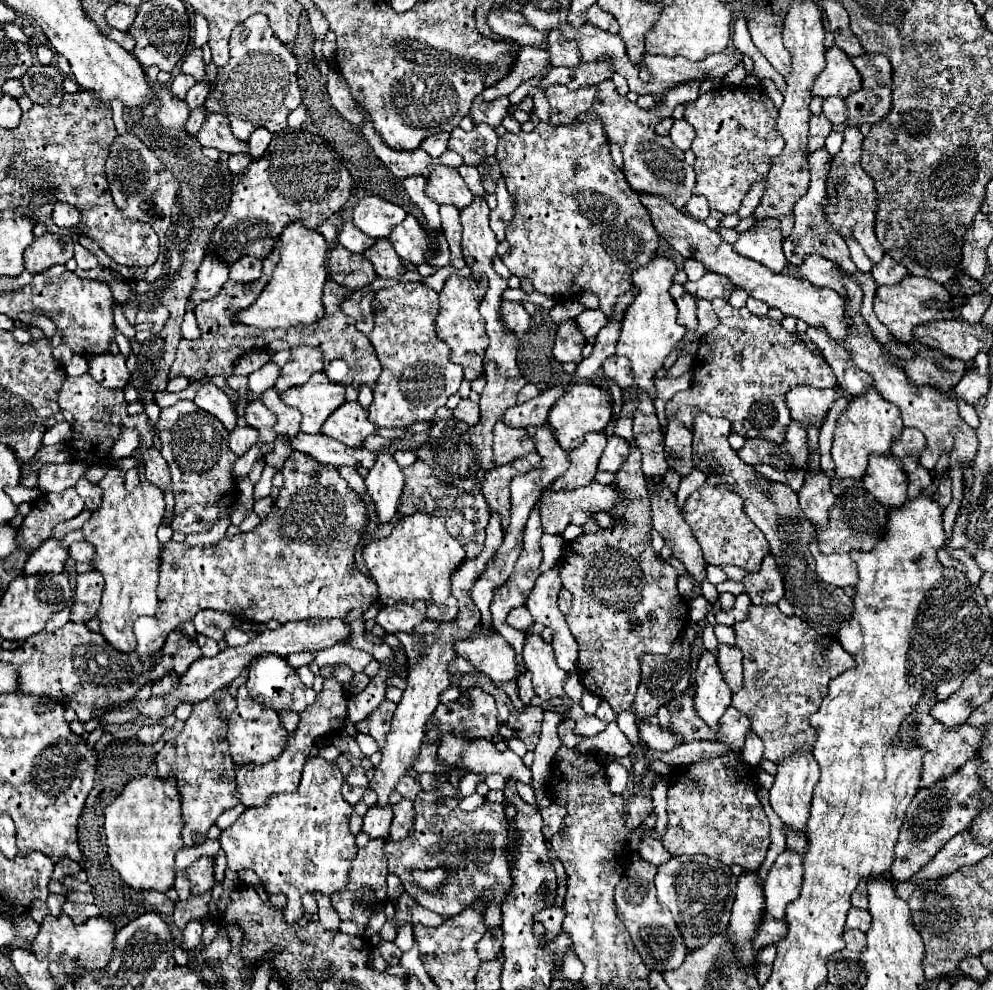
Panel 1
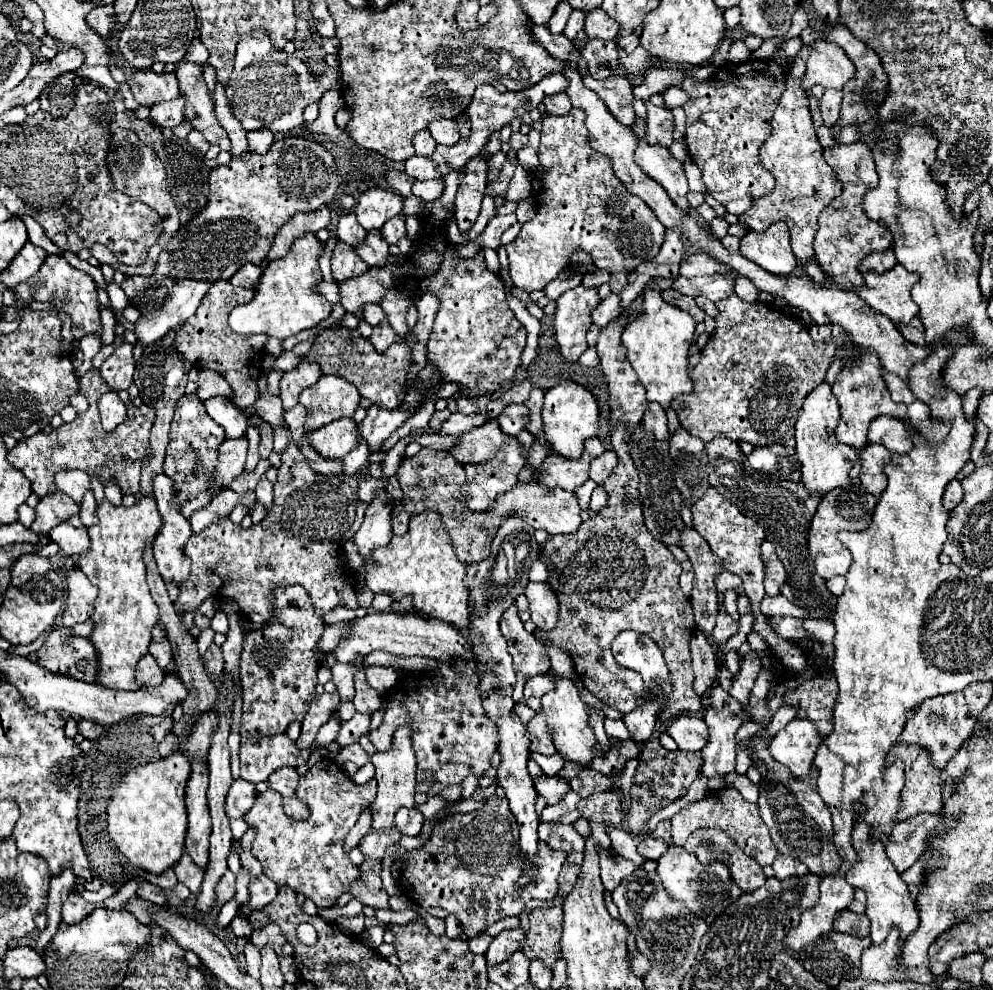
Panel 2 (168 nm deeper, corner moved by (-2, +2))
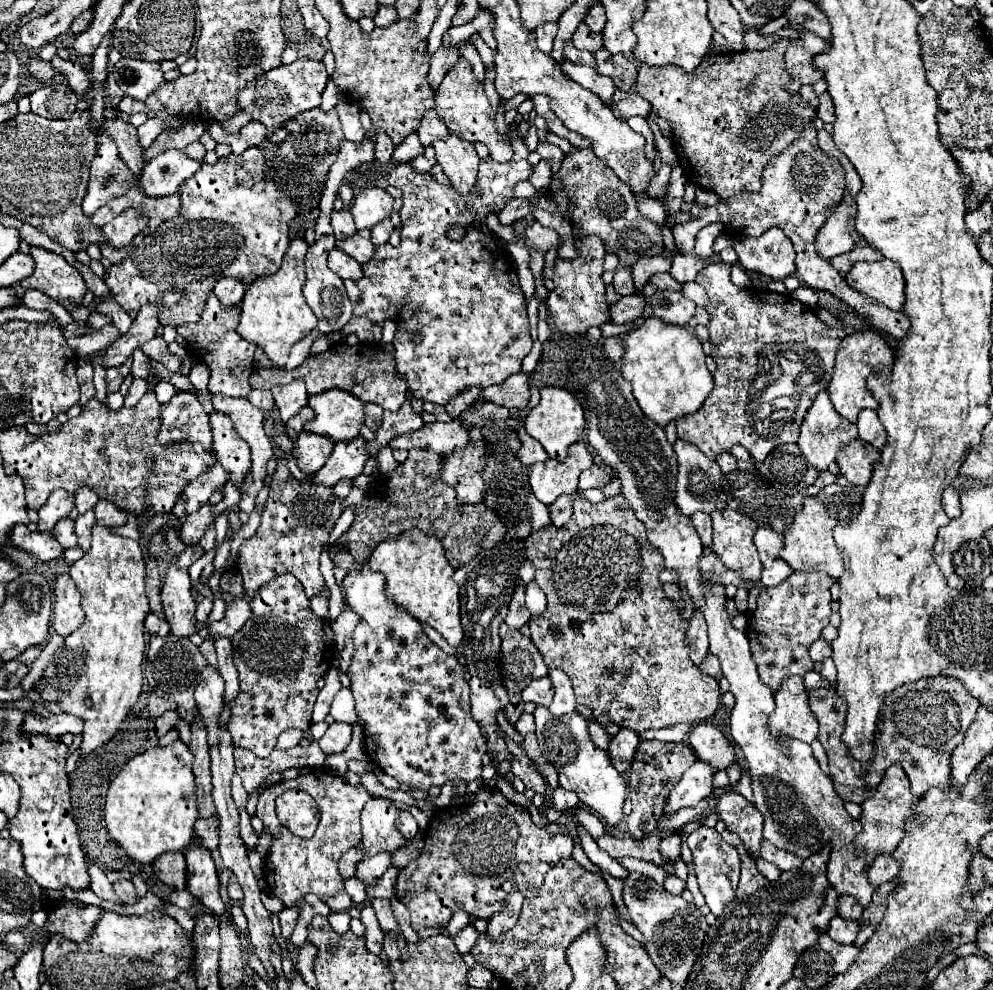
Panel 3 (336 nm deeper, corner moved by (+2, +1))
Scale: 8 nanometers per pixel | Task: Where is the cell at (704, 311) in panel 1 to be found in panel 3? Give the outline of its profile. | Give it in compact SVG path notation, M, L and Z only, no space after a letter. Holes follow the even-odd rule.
M687 283L685 289L683 289L683 295L685 295L687 299L695 301L695 305L699 305L699 307L707 307L707 303L709 303L703 287L699 287L697 283Z

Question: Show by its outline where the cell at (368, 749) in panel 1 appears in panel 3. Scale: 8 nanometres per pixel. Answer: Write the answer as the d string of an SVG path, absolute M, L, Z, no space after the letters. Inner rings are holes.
M355 559L355 563L359 565L359 569L351 569L349 575L345 577L343 581L343 589L345 589L345 601L347 605L357 613L361 615L361 623L355 627L353 631L353 643L355 643L355 655L353 655L353 661L351 661L351 667L349 667L349 677L351 677L351 691L353 691L353 697L355 697L355 711L357 715L365 721L365 751L371 759L371 763L375 763L377 767L381 767L387 775L395 777L399 783L407 783L415 789L421 789L421 791L429 791L433 785L441 787L445 781L451 781L451 779L463 779L463 781L475 781L481 777L481 757L483 753L487 751L485 743L483 743L483 737L479 733L479 727L473 723L471 719L471 713L469 713L469 683L465 681L466 668L457 661L455 655L447 655L443 653L421 629L419 621L407 613L403 607L391 603L385 595L383 595L383 589L385 589L385 577L381 573L375 573L369 569L369 559Z

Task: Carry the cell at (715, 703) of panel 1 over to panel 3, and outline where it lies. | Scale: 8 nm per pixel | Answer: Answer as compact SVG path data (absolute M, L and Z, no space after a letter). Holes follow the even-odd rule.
M695 761L669 793L665 813L673 813L683 807L695 807L701 799L709 797L713 791L715 773L715 767L711 767L709 763Z

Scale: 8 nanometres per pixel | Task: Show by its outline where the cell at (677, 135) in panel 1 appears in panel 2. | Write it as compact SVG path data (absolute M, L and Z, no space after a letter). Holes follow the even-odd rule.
M681 140L681 142L673 142L673 144L671 144L671 148L669 148L669 152L671 152L671 154L673 154L673 158L675 158L675 160L679 160L679 162L687 162L687 160L689 160L685 140Z

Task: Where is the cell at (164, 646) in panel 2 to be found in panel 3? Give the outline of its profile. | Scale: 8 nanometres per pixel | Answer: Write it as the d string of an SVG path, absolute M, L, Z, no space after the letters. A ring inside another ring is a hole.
M149 613L145 617L145 633L151 635L161 635L161 633L169 633L169 623L159 619L155 613Z

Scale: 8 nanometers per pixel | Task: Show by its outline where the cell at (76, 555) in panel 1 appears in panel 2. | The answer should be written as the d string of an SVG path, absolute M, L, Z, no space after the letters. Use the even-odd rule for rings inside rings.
M63 522L63 524L55 526L55 528L49 532L49 536L51 536L51 540L53 540L55 544L59 544L59 548L61 548L65 554L69 554L69 556L81 554L81 552L87 550L87 546L89 546L89 536L87 536L87 528L85 528L85 526L75 528L75 526Z

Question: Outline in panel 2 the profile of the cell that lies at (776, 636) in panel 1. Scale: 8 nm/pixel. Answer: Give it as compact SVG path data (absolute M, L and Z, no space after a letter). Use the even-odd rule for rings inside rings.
M817 672L815 678L805 680L795 692L789 692L785 696L785 704L793 704L797 706L797 718L807 718L811 722L817 724L821 736L825 738L831 732L831 724L833 724L833 706L835 706L835 698L837 698L837 680L833 676L821 676L821 672Z

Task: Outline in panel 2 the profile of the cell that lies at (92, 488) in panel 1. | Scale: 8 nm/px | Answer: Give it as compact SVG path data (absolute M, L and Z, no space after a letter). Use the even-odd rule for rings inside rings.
M87 492L87 494L85 494L79 516L81 516L83 526L93 526L93 524L99 522L99 518L97 518L97 502L95 502L95 498L93 498L93 492Z

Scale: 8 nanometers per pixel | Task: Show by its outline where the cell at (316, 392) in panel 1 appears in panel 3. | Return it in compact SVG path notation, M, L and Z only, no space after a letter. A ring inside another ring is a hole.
M331 389L331 391L325 391L323 395L309 395L307 405L313 407L315 419L311 419L311 423L307 423L305 431L325 435L333 441L347 441L347 439L353 439L359 435L359 427L363 425L363 403L359 399L355 399L355 395L351 395L347 391Z

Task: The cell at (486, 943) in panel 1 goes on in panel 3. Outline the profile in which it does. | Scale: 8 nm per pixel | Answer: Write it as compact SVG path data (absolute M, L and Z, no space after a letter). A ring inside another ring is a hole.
M465 927L463 931L459 931L457 937L453 937L453 941L455 941L459 953L465 955L465 953L471 953L471 949L473 949L477 937L479 937L479 933L475 931L475 927Z

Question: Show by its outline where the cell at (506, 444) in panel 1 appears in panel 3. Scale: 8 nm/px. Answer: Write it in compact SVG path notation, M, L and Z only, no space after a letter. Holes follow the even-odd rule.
M453 419L451 423L441 423L435 421L431 425L421 427L419 431L411 431L411 433L403 433L395 439L389 441L391 449L425 449L425 451L433 451L437 455L447 455L455 449L463 449L469 443L469 427L459 421Z

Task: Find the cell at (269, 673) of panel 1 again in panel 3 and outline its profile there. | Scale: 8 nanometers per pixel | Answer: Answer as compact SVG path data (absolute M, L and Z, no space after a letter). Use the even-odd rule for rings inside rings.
M289 573L279 575L265 583L251 601L251 619L233 635L233 661L239 671L239 695L233 703L233 715L229 723L229 733L235 747L251 749L259 757L267 757L277 743L277 737L285 729L309 729L311 711L317 699L317 681L331 667L331 659L337 653L333 643L331 627L317 619L309 607L309 599L303 585Z

